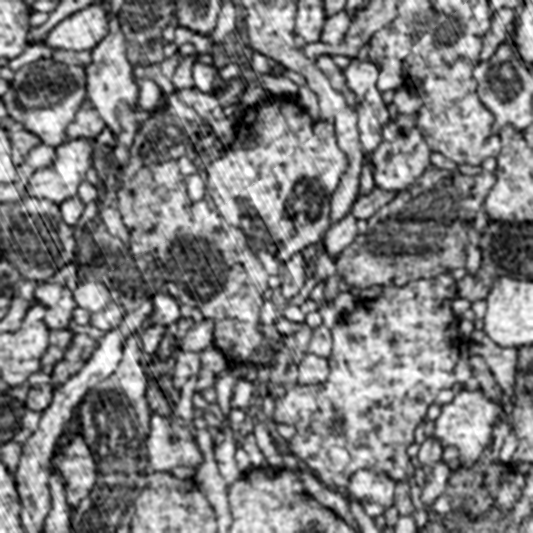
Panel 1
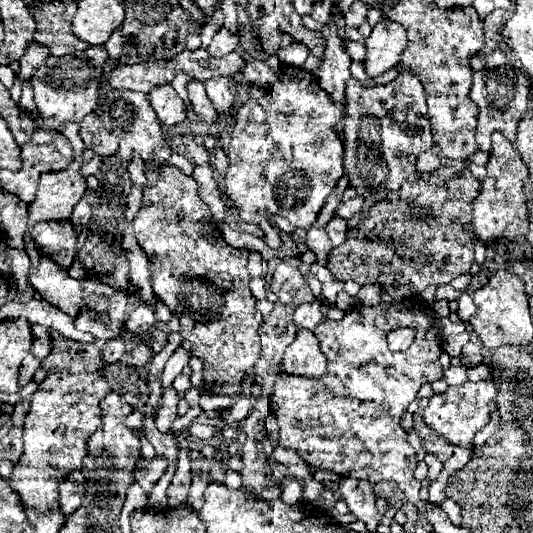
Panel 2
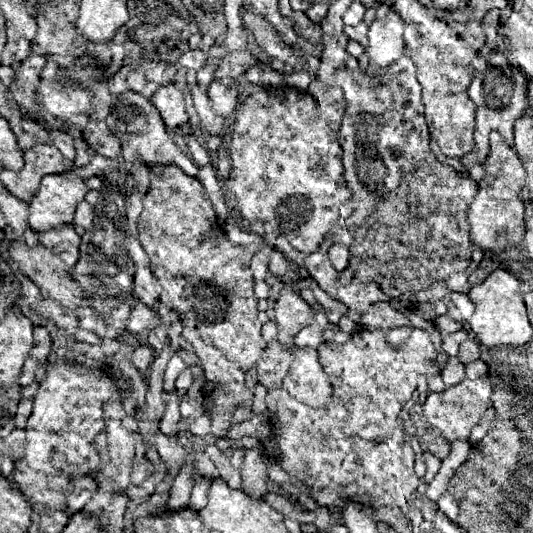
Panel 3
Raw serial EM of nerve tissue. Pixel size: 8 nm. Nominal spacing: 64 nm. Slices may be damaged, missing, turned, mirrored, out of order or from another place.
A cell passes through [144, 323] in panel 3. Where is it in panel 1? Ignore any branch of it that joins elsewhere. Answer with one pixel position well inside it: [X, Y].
[166, 311]

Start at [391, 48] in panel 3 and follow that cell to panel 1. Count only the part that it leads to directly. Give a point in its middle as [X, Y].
[363, 78]

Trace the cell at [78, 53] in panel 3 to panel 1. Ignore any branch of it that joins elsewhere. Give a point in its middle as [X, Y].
[46, 96]

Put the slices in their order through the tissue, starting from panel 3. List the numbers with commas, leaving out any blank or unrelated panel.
3, 2, 1

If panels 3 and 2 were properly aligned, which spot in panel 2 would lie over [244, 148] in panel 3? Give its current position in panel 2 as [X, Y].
[241, 147]

